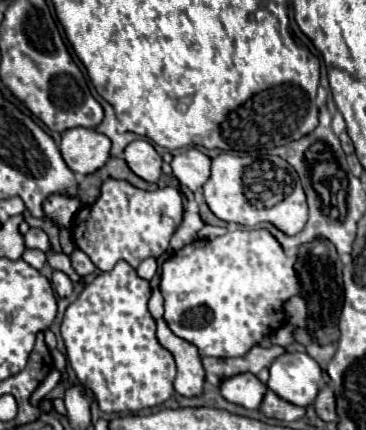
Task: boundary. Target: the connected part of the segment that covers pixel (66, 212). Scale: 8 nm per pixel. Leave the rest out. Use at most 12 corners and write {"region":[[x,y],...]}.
{"region":[[54,195],[44,203],[58,227],[70,227],[84,203],[78,197]]}

